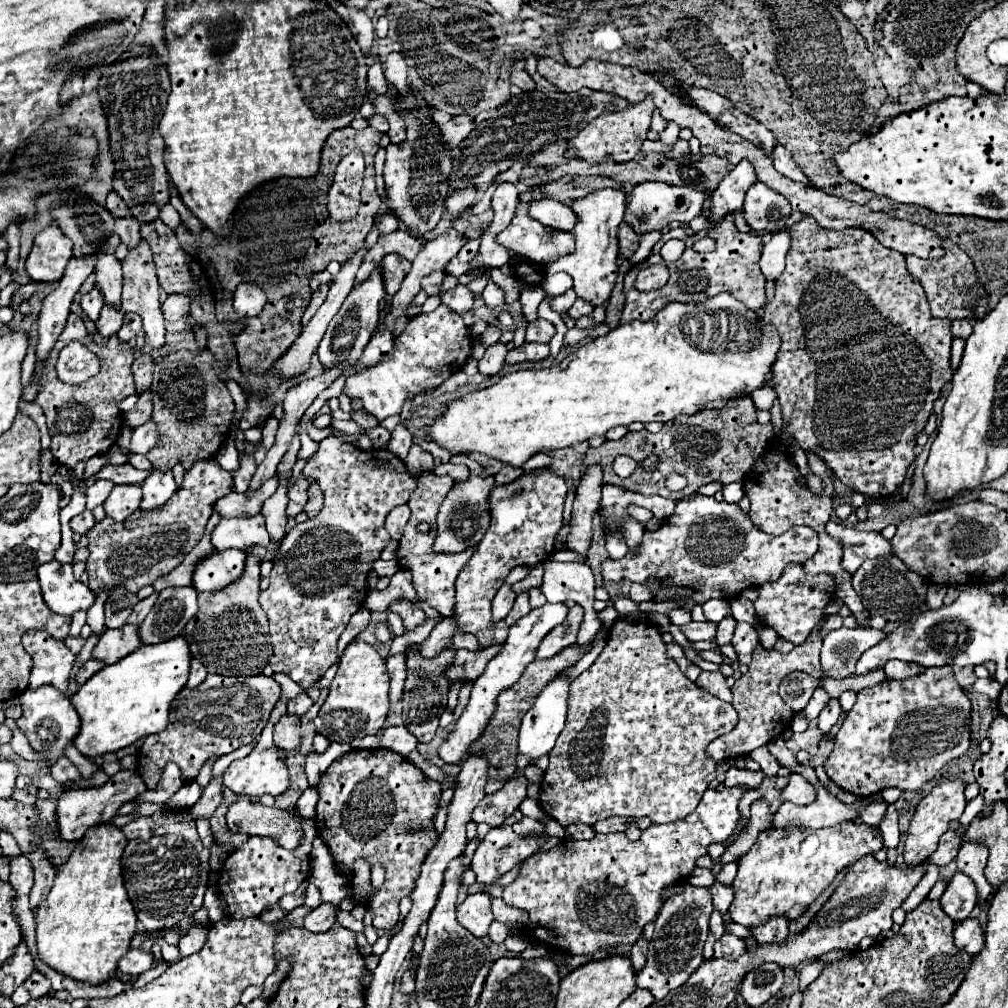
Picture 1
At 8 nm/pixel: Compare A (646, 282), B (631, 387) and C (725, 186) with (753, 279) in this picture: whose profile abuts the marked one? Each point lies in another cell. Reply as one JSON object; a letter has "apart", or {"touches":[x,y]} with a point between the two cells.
{"A":{"touches":[654,287]},"B":{"touches":[694,302]},"C":{"touches":[723,218]}}

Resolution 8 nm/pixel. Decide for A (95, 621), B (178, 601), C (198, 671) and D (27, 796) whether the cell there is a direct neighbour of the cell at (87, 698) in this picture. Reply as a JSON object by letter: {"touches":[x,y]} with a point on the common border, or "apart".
{"A":"apart","B":{"touches":[163,640]},"C":{"touches":[188,672]},"D":"apart"}

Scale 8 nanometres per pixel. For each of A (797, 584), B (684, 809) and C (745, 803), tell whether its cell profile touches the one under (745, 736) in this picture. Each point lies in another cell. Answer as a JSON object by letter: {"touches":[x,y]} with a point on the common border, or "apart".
{"A":{"touches":[806,639]},"B":{"touches":[722,735]},"C":"apart"}

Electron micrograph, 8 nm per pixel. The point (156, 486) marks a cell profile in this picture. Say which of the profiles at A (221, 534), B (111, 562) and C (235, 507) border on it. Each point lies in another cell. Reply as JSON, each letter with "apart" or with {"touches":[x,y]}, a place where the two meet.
{"A":"apart","B":{"touches":[159,506]},"C":"apart"}

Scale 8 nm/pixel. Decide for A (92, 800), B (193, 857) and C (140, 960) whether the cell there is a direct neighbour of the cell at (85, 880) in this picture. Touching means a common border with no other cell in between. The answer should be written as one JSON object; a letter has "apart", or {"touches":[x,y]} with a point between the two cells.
{"A":{"touches":[97,826]},"B":{"touches":[122,878]},"C":{"touches":[121,957]}}

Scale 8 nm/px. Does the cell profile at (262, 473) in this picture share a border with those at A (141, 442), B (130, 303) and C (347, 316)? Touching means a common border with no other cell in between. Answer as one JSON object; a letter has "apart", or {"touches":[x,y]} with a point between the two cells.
{"A":"apart","B":"apart","C":{"touches":[336,363]}}

